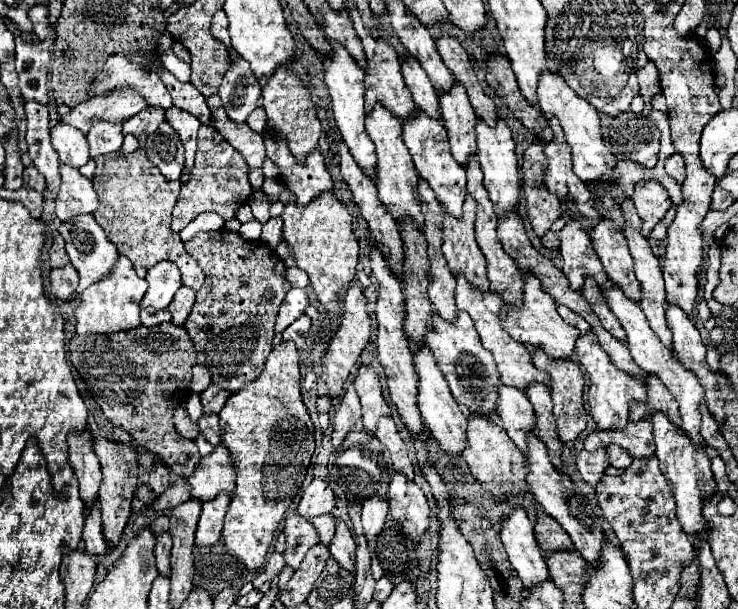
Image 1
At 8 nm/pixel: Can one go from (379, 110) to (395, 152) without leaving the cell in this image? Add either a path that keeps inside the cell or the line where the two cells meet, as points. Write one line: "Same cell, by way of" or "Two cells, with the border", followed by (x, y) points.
Same cell, by way of (383, 131)

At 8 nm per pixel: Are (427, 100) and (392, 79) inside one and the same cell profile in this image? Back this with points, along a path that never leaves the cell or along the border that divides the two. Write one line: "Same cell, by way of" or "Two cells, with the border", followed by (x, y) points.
Two cells, with the border (401, 61), (401, 72), (404, 76), (404, 81), (412, 94), (412, 99), (417, 108)

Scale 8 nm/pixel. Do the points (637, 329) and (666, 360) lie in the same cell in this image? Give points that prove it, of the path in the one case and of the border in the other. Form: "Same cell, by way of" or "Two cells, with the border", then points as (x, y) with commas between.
Same cell, by way of (650, 345)

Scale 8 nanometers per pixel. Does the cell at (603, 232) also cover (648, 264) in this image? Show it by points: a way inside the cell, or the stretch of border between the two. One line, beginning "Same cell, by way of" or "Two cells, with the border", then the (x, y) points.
Two cells, with the border (623, 230), (633, 257), (635, 276), (639, 281), (641, 289), (641, 299), (639, 301)

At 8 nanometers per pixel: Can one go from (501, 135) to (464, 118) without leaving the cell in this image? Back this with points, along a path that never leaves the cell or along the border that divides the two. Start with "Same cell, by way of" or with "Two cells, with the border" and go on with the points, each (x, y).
Two cells, with the border (477, 154), (475, 126), (479, 118)

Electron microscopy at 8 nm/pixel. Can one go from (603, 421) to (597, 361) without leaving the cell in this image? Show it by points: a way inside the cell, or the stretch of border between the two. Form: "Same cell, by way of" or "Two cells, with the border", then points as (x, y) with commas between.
Same cell, by way of (602, 391)

